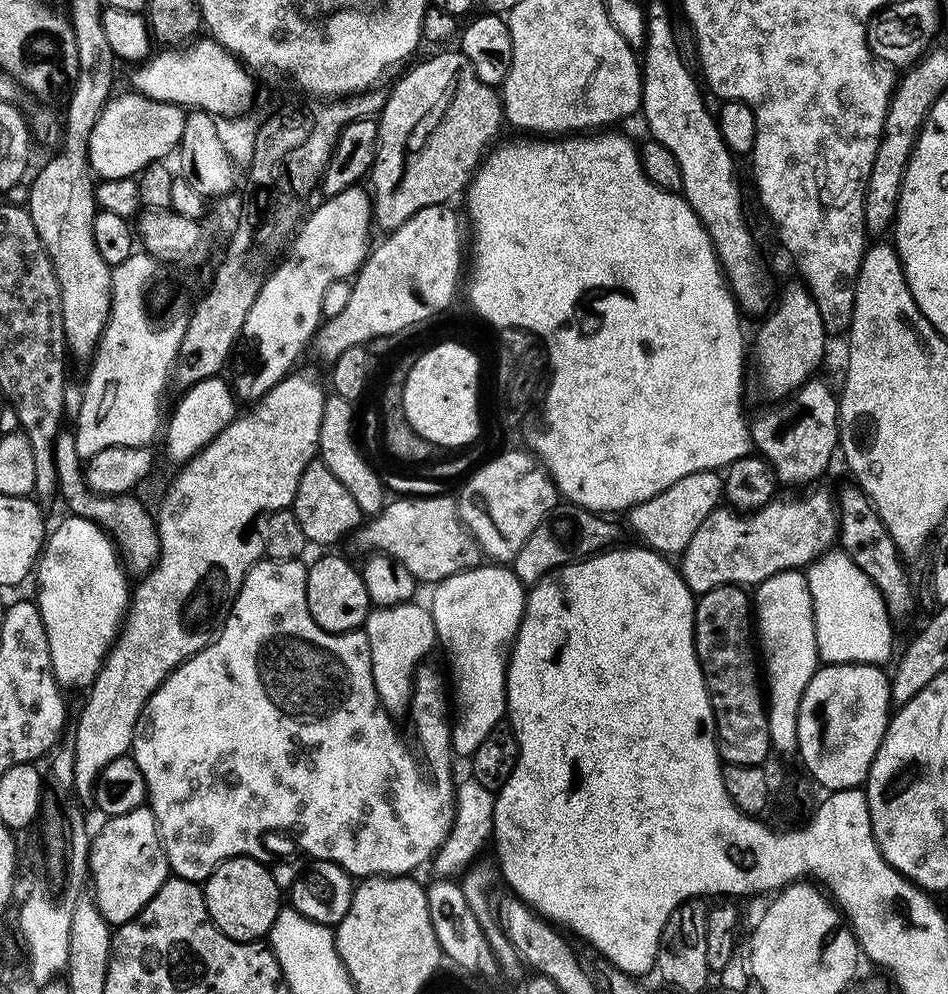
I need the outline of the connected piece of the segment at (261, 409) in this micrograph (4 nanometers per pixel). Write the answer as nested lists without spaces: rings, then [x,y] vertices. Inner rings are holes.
[[[289,374],[284,377],[282,382],[278,382],[271,390],[251,405],[252,408],[248,413],[237,415],[235,420],[218,434],[207,446],[200,451],[195,458],[189,460],[187,464],[179,469],[180,472],[172,480],[172,485],[168,488],[168,493],[164,496],[164,501],[160,504],[160,514],[155,521],[156,529],[160,536],[160,560],[155,568],[135,585],[134,599],[131,601],[124,623],[120,625],[120,633],[112,643],[111,651],[104,659],[104,664],[100,667],[100,673],[97,674],[95,682],[91,688],[87,689],[86,696],[88,701],[84,704],[84,709],[80,712],[80,717],[76,720],[76,730],[74,730],[74,774],[77,781],[84,780],[95,781],[104,767],[114,758],[129,755],[134,739],[134,733],[137,731],[136,723],[141,723],[142,713],[147,709],[148,700],[158,690],[158,686],[165,680],[169,674],[176,668],[180,667],[184,661],[188,660],[194,654],[198,654],[207,644],[211,644],[216,639],[221,628],[224,627],[224,620],[228,617],[228,612],[236,600],[238,590],[246,578],[246,574],[257,564],[264,556],[264,538],[259,531],[248,528],[256,519],[269,512],[281,512],[284,508],[291,508],[294,502],[294,494],[298,490],[298,478],[306,470],[306,466],[313,463],[318,456],[318,430],[322,426],[322,410],[324,409],[325,389],[320,389],[320,384],[312,376],[296,376]]]

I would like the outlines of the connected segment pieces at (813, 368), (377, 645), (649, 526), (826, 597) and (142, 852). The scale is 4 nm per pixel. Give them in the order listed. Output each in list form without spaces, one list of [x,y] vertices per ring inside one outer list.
[[[795,283],[786,285],[781,292],[779,289],[774,310],[767,313],[765,324],[756,332],[756,345],[750,348],[751,355],[752,352],[756,355],[760,384],[772,398],[791,397],[821,371],[823,350],[830,335],[822,322],[822,314],[818,314],[818,302],[814,302],[803,283]]]
[[[416,603],[399,604],[393,608],[373,607],[362,629],[370,646],[374,690],[381,708],[389,714],[409,711],[416,670],[431,657],[428,655],[432,647],[435,649],[438,644],[431,611]]]
[[[719,471],[686,474],[686,478],[678,478],[674,486],[662,490],[662,494],[654,494],[654,498],[627,509],[626,517],[629,526],[653,552],[681,554],[689,545],[690,538],[697,533],[698,526],[721,503],[723,495],[724,476]]]
[[[829,550],[806,572],[813,600],[819,659],[824,664],[887,665],[892,656],[893,621],[874,582],[843,550]]]
[[[141,806],[126,814],[107,817],[103,822],[105,824],[91,837],[89,846],[87,875],[92,882],[90,895],[109,926],[119,926],[133,920],[150,902],[150,898],[158,894],[160,887],[170,879],[170,869],[164,844],[160,841],[160,827],[156,824],[151,808]]]

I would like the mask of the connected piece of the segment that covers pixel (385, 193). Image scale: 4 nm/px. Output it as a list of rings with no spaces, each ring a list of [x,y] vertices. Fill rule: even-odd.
[[[459,50],[440,52],[437,56],[432,56],[410,69],[395,84],[393,90],[387,93],[385,105],[378,116],[376,156],[368,175],[368,182],[373,197],[373,221],[375,227],[378,230],[379,228],[382,229],[382,232],[392,231],[400,226],[402,222],[406,222],[408,218],[416,214],[418,210],[436,204],[448,204],[451,201],[451,196],[456,196],[459,192],[461,195],[467,189],[473,172],[480,167],[481,160],[484,159],[489,149],[493,147],[494,141],[492,139],[499,134],[500,124],[502,125],[502,100],[498,95],[497,89],[493,85],[479,80],[474,74],[474,66],[470,66],[470,62],[465,58],[463,52]]]

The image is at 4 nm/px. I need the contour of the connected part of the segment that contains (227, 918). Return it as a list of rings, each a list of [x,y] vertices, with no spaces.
[[[253,856],[224,860],[203,881],[202,887],[206,910],[222,934],[235,940],[256,942],[271,933],[282,907],[282,890],[274,882],[271,867],[267,863]]]

